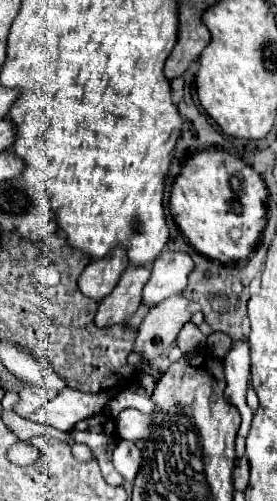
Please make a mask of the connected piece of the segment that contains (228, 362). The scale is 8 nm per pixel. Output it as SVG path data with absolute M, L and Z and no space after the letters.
M246 339L232 343L230 351L224 357L224 373L226 373L224 397L242 415L235 445L237 457L241 457L245 452L246 435L252 421L252 411L246 405L246 389L250 381L250 345Z

